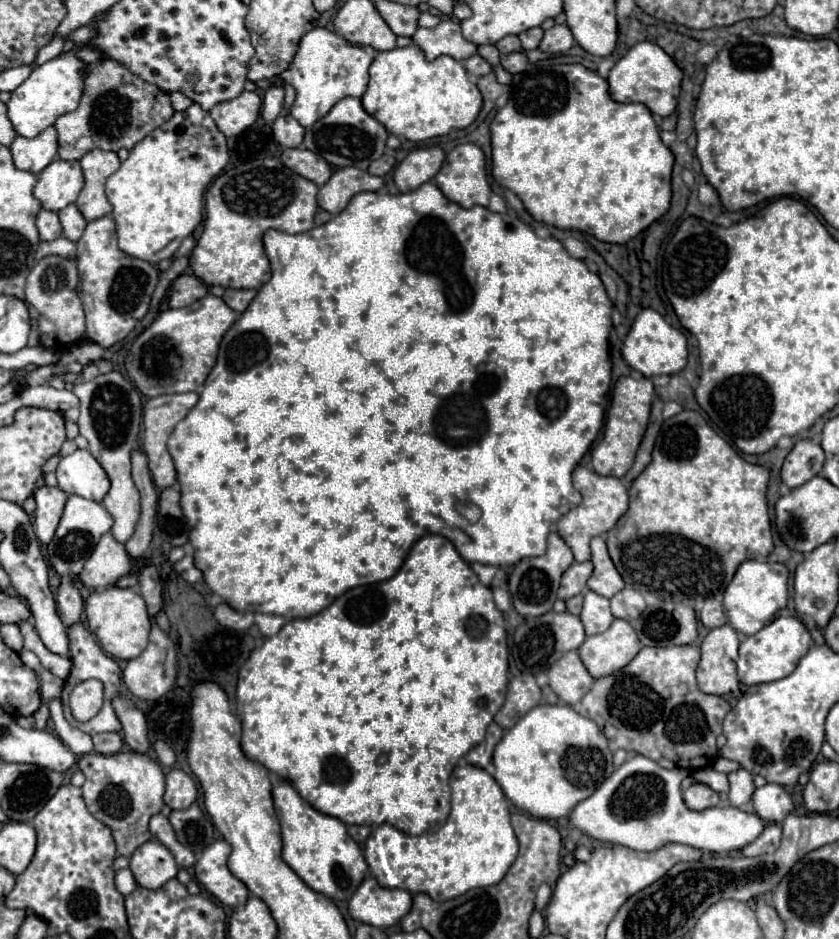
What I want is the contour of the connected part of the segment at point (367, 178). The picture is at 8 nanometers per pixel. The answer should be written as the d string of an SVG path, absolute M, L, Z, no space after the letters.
M356 167L338 168L331 179L319 189L317 203L321 209L337 215L341 213L351 197L363 191L379 191L383 187L383 179L369 175Z

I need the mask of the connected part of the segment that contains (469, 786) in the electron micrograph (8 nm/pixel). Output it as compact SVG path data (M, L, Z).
M463 765L453 769L449 785L451 813L437 833L413 837L387 823L371 833L365 843L365 861L381 887L427 893L435 901L449 901L469 889L499 883L513 865L519 841L509 821L507 797L497 781L475 765Z

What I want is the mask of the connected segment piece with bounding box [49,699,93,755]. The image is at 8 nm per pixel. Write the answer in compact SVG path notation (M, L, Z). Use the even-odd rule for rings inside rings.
M55 699L49 703L49 709L51 709L51 719L53 719L53 725L55 725L55 731L59 735L59 739L75 753L75 755L87 755L93 751L93 741L87 733L75 729L69 725L69 721L65 719L63 715L63 705L61 705L61 699Z

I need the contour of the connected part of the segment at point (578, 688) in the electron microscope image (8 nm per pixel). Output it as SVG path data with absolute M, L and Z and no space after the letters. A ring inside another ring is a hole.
M577 651L563 655L549 669L549 687L557 693L557 697L569 705L581 701L581 697L591 689L593 677L587 673L583 661Z

